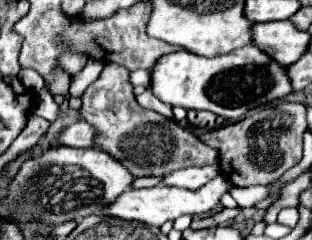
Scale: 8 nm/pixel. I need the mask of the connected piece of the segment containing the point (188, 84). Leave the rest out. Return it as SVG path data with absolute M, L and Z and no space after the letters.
M243 46L215 58L195 56L187 50L165 54L151 68L151 92L169 106L209 110L217 116L237 120L259 104L285 98L291 92L291 86L289 78L285 78L283 66L265 58L255 46Z

